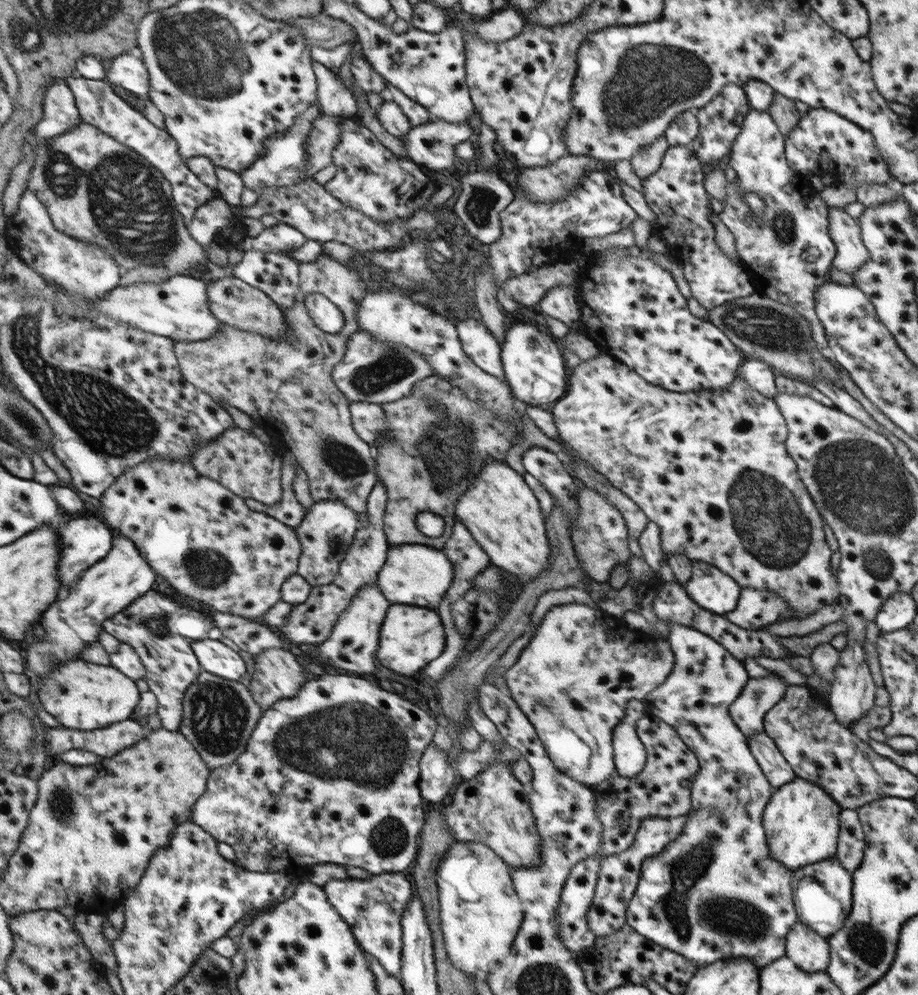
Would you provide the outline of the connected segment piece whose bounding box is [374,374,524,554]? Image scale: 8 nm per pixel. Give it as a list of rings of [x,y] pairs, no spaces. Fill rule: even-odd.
[[[438,374],[416,382],[407,397],[384,403],[382,407],[391,438],[387,444],[387,437],[380,436],[374,458],[377,478],[385,484],[389,497],[384,532],[391,554],[402,544],[422,545],[426,550],[434,547],[441,551],[456,526],[455,502],[484,468],[482,464],[486,459],[506,461],[508,450],[520,445],[524,438],[523,426],[518,428],[512,422],[502,422],[488,406],[468,398],[464,390]],[[430,399],[442,402],[444,410],[434,410]],[[420,513],[440,516],[445,523],[444,532],[439,537],[426,539],[417,525]]]

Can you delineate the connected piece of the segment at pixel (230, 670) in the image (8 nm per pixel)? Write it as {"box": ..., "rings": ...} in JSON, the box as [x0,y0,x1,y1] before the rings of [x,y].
{"box":[195,639,248,681],"rings":[[[206,639],[195,642],[195,651],[204,671],[235,681],[241,681],[248,672],[248,663],[220,640]]]}

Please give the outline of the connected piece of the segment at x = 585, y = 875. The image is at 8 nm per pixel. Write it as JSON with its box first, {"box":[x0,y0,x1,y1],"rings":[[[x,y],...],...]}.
{"box":[556,714,699,954],"rings":[[[648,714],[636,723],[636,732],[646,746],[648,762],[640,774],[624,780],[618,772],[600,784],[594,784],[592,791],[598,797],[598,814],[602,819],[603,846],[602,850],[586,860],[578,862],[571,870],[570,877],[563,886],[562,900],[556,909],[556,920],[560,926],[560,940],[574,954],[582,952],[595,944],[596,937],[615,933],[626,924],[628,903],[632,900],[641,873],[642,863],[648,857],[654,857],[663,852],[672,841],[683,834],[686,822],[692,818],[696,809],[692,809],[692,782],[699,770],[698,756],[690,748],[686,748],[683,738],[678,738],[679,732],[667,722]]]}

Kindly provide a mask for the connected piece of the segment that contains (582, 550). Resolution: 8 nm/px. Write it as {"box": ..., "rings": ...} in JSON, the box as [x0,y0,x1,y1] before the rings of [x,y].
{"box":[569,487,631,582],"rings":[[[585,487],[580,494],[580,514],[578,522],[570,528],[569,536],[573,542],[575,556],[582,570],[596,582],[607,582],[616,563],[629,564],[631,551],[628,549],[629,534],[627,523],[608,501],[595,491]]]}

